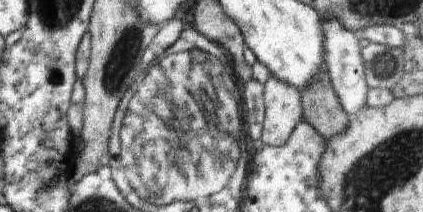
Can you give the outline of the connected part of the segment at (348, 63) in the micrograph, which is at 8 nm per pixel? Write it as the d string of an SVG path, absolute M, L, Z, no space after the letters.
M329 16L327 20L321 18L321 32L325 38L325 65L324 68L329 75L331 84L339 97L343 110L347 116L355 116L357 110L367 104L368 86L365 80L364 62L361 56L362 47L359 44L360 37L358 34L347 30L333 16Z

